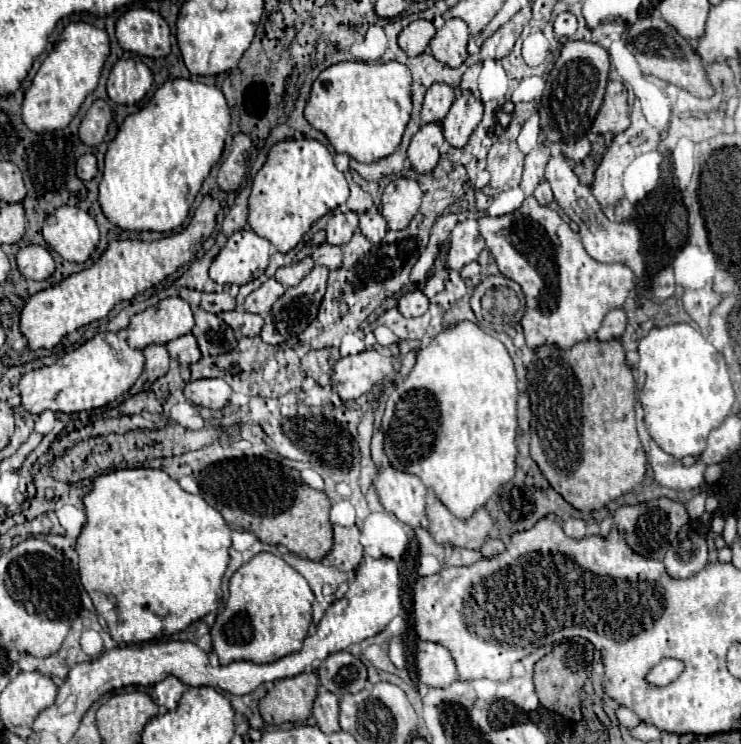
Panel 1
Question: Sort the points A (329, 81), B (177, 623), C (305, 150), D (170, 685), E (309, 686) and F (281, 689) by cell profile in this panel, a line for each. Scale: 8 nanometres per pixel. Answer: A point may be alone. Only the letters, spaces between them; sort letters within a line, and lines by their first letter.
A
B
C
D
E F

